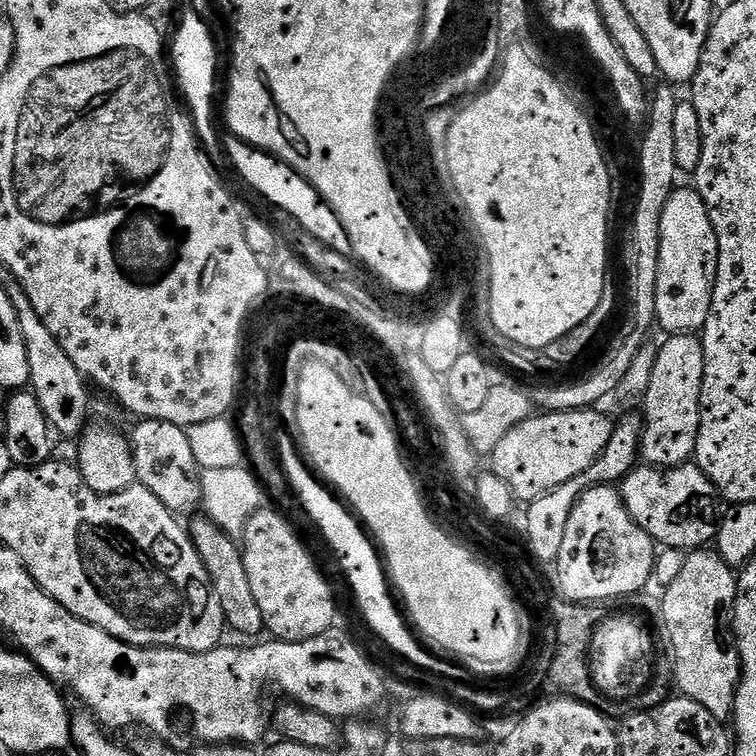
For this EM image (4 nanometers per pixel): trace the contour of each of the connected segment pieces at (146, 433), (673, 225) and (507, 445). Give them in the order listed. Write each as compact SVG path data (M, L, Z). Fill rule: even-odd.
M140 420L137 425L132 436L130 432L137 481L170 511L177 514L192 511L195 513L201 507L203 498L200 485L202 469L194 458L187 431L177 424L161 420Z
M677 187L676 191L670 194L666 202L666 210L662 210L662 222L660 223L660 257L658 258L658 282L656 283L656 324L665 328L668 334L696 334L701 331L710 314L710 302L712 301L712 291L716 281L716 271L718 270L718 238L714 234L714 226L710 222L710 214L706 210L706 202L696 193L695 187Z
M579 408L573 412L533 414L529 420L514 426L490 454L491 471L506 482L520 502L537 500L558 486L578 478L606 450L614 424L596 408Z

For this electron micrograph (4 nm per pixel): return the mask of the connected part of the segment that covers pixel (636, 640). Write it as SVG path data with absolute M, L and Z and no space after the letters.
M609 615L592 633L590 667L592 681L601 696L610 700L634 698L652 682L652 636L640 620L632 616Z

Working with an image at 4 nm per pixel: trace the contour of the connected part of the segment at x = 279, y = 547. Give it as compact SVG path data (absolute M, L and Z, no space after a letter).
M266 511L254 513L245 527L242 551L246 575L262 609L267 635L278 640L309 640L335 625L336 600L295 530L278 513Z

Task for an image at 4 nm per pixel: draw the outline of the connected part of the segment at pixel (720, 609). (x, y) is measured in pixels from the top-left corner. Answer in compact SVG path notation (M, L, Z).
M689 551L678 578L670 582L662 597L659 611L659 615L664 616L664 632L672 647L670 672L679 695L689 696L698 702L698 706L706 706L706 710L710 710L710 714L721 722L731 717L736 688L740 685L740 655L735 643L730 642L726 635L725 628L736 601L737 579L737 573L720 557L719 552Z

